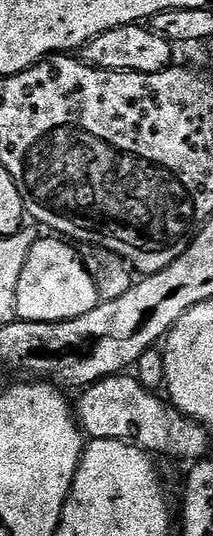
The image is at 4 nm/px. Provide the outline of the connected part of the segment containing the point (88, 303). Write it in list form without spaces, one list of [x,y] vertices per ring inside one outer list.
[[[37,238],[26,265],[22,265],[22,277],[18,277],[16,319],[26,323],[61,323],[82,317],[82,313],[90,313],[101,303],[95,278],[87,271],[81,252],[76,252],[77,248],[63,238],[48,238],[52,239]]]

